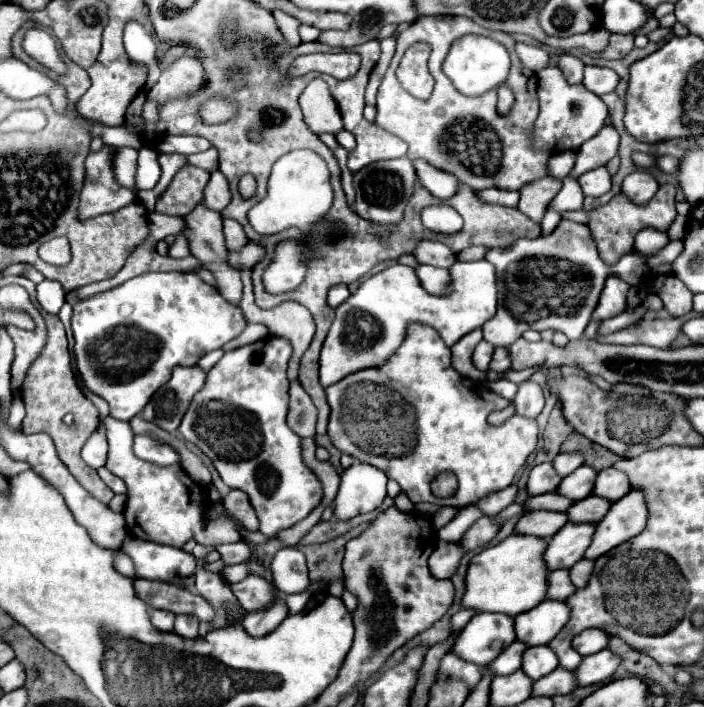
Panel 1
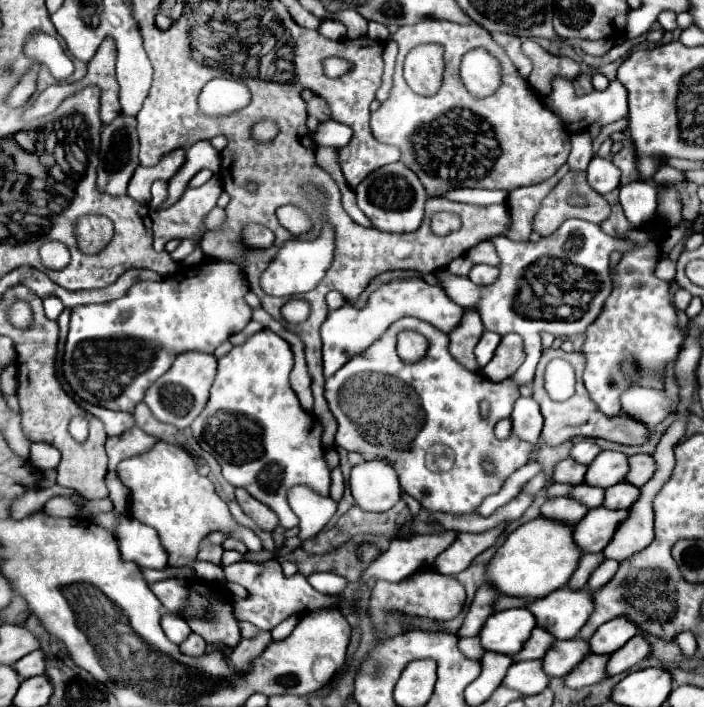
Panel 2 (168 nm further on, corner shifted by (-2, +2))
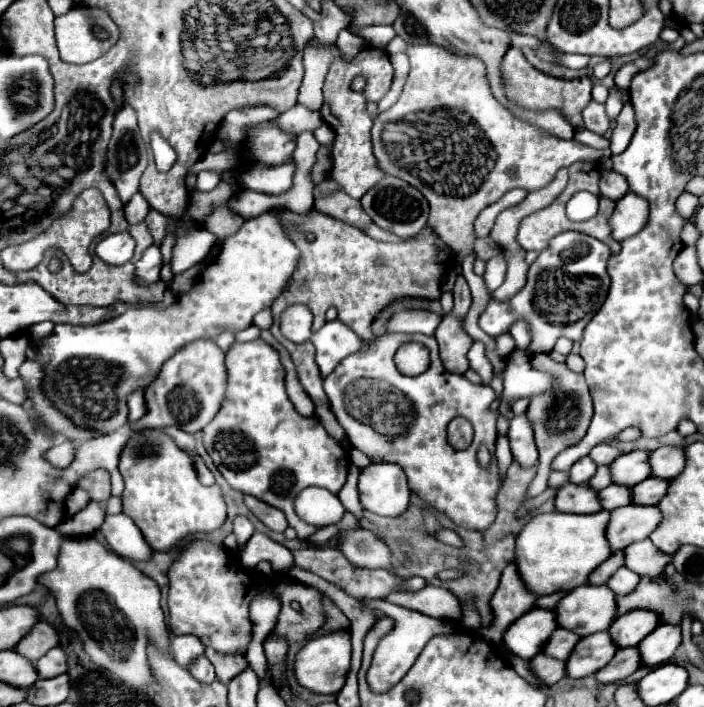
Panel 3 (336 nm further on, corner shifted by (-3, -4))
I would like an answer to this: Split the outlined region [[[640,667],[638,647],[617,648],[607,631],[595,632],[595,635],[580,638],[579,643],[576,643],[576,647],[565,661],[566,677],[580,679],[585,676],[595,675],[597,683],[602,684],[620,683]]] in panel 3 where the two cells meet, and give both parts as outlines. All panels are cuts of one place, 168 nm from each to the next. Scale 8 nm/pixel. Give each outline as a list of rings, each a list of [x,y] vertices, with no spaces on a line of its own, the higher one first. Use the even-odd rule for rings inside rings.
[[[607,631],[595,632],[595,635],[583,636],[565,661],[566,677],[580,679],[595,675],[608,661],[612,660],[619,650],[613,644]]]
[[[638,647],[623,648],[616,651],[608,664],[595,672],[597,683],[620,683],[641,667]]]

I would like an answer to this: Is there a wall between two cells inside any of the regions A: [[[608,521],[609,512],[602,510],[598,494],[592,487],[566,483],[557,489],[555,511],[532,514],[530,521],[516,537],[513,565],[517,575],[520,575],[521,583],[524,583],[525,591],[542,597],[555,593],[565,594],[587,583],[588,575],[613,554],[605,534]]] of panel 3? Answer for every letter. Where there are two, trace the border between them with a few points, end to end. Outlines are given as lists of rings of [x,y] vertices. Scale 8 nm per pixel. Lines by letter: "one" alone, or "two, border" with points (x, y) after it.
A: two, border (601, 510), (585, 514), (554, 511)

